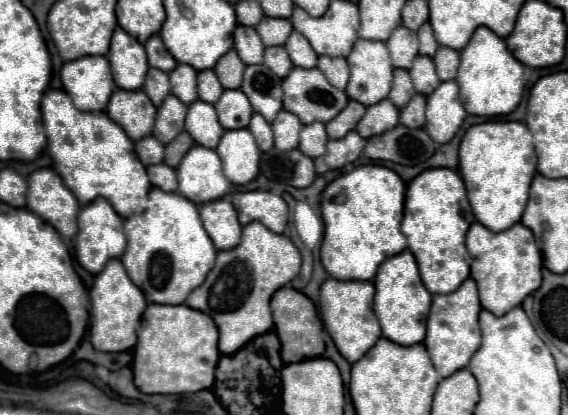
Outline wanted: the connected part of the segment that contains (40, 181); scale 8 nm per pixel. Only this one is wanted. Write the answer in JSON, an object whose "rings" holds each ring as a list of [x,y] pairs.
{"rings":[[[37,169],[27,177],[27,209],[51,223],[61,237],[73,239],[77,233],[79,201],[63,185],[53,169]]]}

